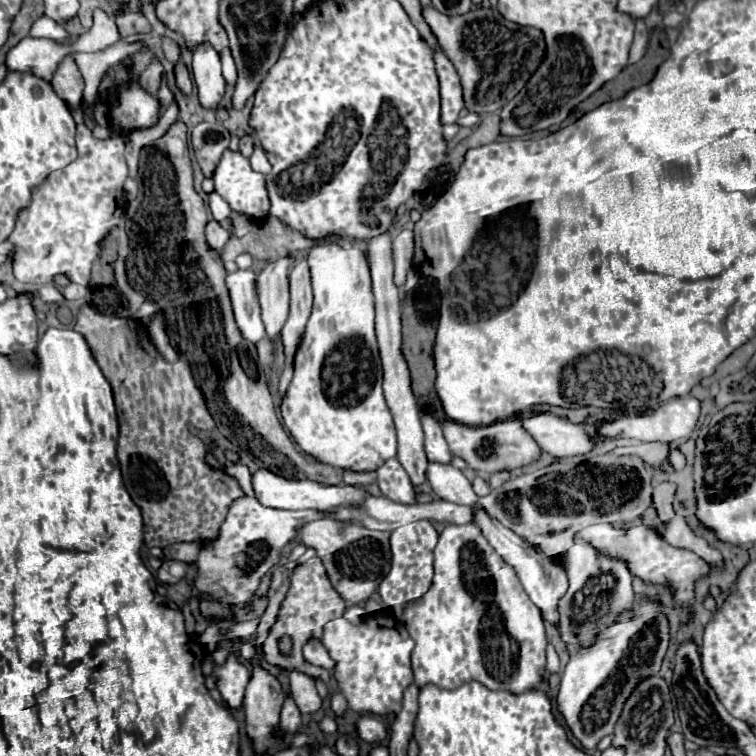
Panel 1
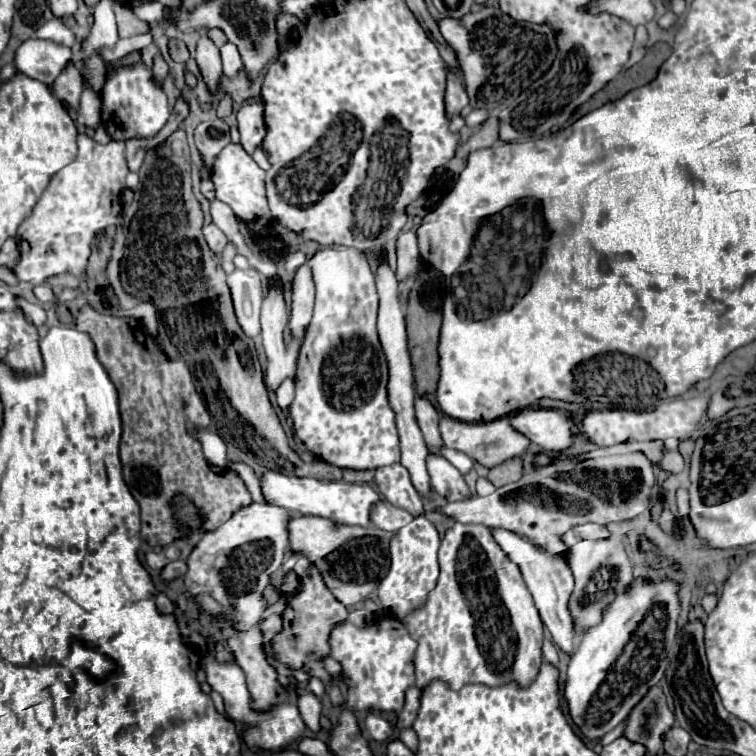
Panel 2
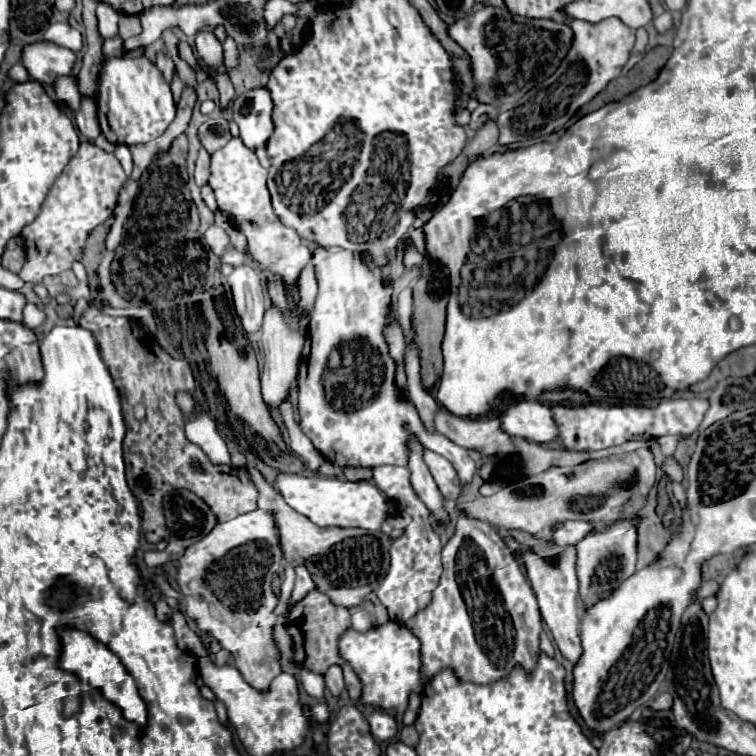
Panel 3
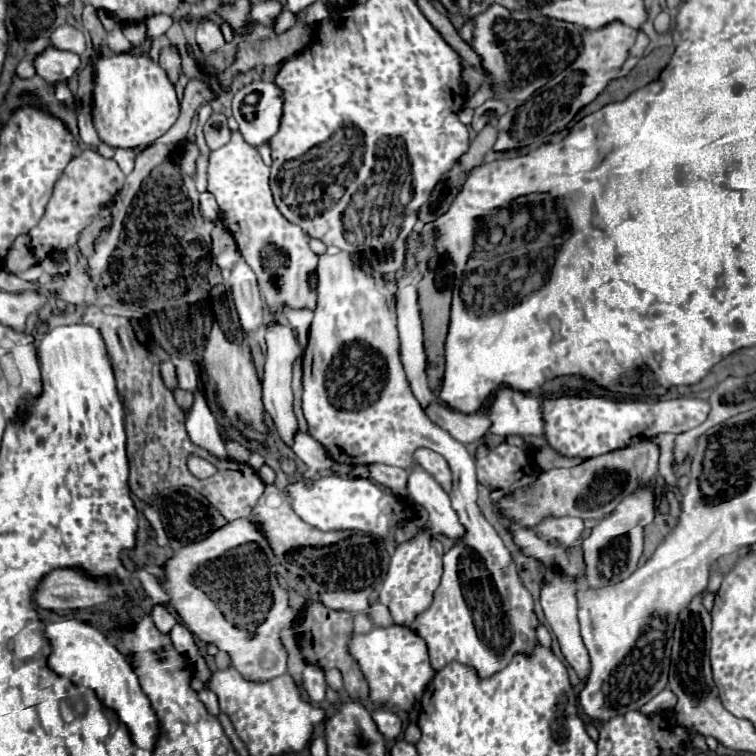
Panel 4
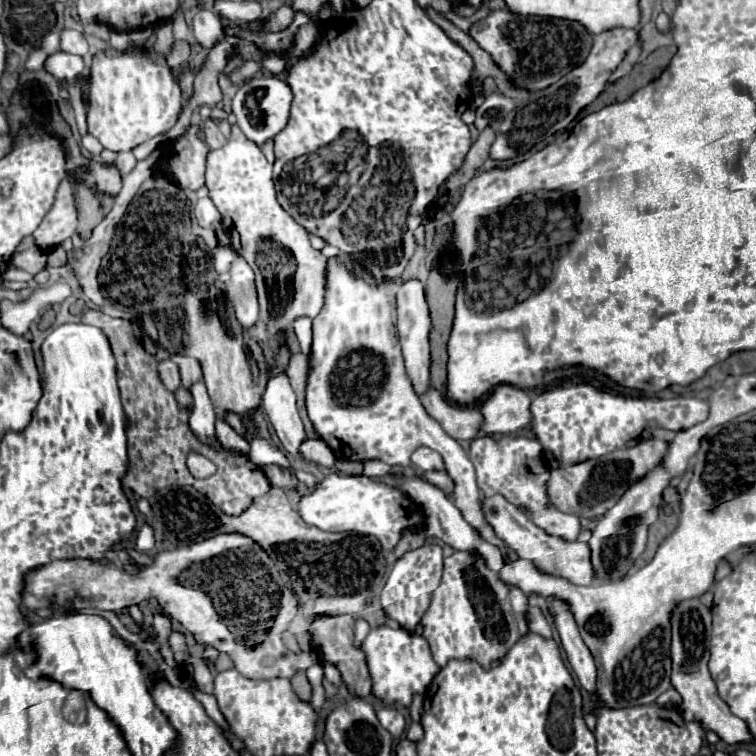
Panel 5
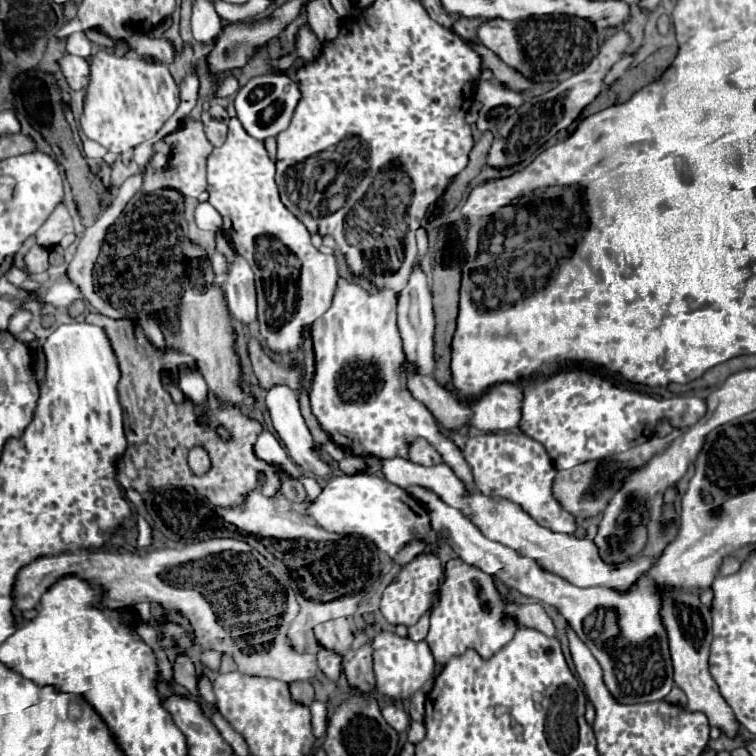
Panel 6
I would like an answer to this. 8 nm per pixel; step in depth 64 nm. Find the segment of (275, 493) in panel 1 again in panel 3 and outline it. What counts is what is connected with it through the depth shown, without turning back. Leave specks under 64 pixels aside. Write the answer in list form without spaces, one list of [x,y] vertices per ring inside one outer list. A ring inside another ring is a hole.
[[[280,474],[276,478],[276,488],[284,496],[286,504],[312,520],[320,528],[364,528],[364,530],[380,530],[384,518],[394,510],[394,504],[368,480],[350,482],[346,478],[334,476],[296,476],[296,474]]]

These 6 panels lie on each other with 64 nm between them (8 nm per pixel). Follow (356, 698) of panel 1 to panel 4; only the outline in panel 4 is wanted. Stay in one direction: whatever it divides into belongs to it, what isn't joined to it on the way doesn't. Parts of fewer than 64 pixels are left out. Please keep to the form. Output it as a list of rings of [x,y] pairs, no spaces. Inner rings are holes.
[[[398,624],[388,628],[376,626],[364,636],[354,634],[350,640],[350,654],[356,658],[370,684],[370,700],[388,708],[410,710],[414,700],[422,696],[424,688],[436,674],[428,660],[428,648],[424,640],[410,628]]]

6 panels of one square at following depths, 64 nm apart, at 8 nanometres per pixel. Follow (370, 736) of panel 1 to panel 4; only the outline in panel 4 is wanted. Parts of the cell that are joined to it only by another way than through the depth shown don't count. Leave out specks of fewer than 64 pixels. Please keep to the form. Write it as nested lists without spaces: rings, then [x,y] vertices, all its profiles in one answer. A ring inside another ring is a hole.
[[[380,708],[380,710],[376,710],[376,712],[372,714],[372,718],[374,718],[374,722],[378,724],[378,730],[380,730],[388,740],[396,740],[396,738],[402,734],[402,720],[400,720],[394,712],[390,712],[390,710],[386,710],[386,708]]]

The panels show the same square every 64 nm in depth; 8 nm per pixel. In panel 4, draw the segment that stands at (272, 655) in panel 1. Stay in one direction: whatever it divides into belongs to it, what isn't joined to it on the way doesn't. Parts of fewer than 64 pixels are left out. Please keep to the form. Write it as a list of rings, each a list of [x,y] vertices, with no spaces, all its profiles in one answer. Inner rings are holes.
[[[312,602],[304,614],[304,618],[298,624],[300,636],[298,644],[302,648],[302,654],[308,664],[318,664],[322,670],[338,668],[344,678],[344,688],[354,700],[366,700],[368,698],[368,682],[364,680],[364,672],[360,672],[358,662],[348,652],[348,640],[352,638],[352,614],[342,610],[330,610],[324,608],[318,602]]]

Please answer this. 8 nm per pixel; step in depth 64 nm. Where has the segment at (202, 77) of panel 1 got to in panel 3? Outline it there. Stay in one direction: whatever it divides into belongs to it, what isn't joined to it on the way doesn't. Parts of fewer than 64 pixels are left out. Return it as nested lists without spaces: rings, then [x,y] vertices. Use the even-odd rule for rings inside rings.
[[[200,30],[196,34],[196,50],[198,56],[208,64],[208,66],[218,66],[222,64],[222,42],[216,40],[214,30]]]

